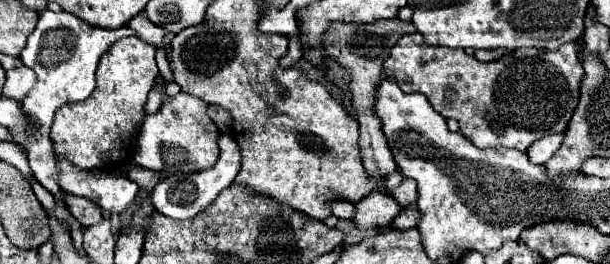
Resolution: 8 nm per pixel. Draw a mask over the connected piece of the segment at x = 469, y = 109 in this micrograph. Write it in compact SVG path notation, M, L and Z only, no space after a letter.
M419 33L403 35L397 41L389 59L383 63L383 71L387 77L397 81L403 93L423 93L437 113L441 113L445 119L457 119L461 133L477 147L487 149L503 145L519 151L527 151L527 147L537 139L567 129L567 123L579 101L579 81L583 77L583 67L575 43L565 43L557 51L515 49L497 61L481 63L463 49L431 47Z

